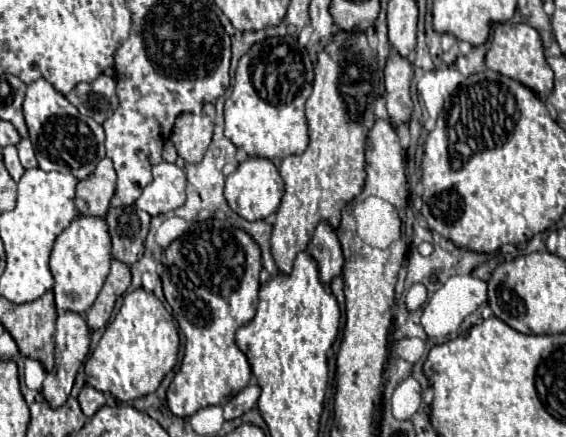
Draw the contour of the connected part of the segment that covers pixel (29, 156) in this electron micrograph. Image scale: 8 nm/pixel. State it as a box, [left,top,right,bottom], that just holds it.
[17,140,37,168]

